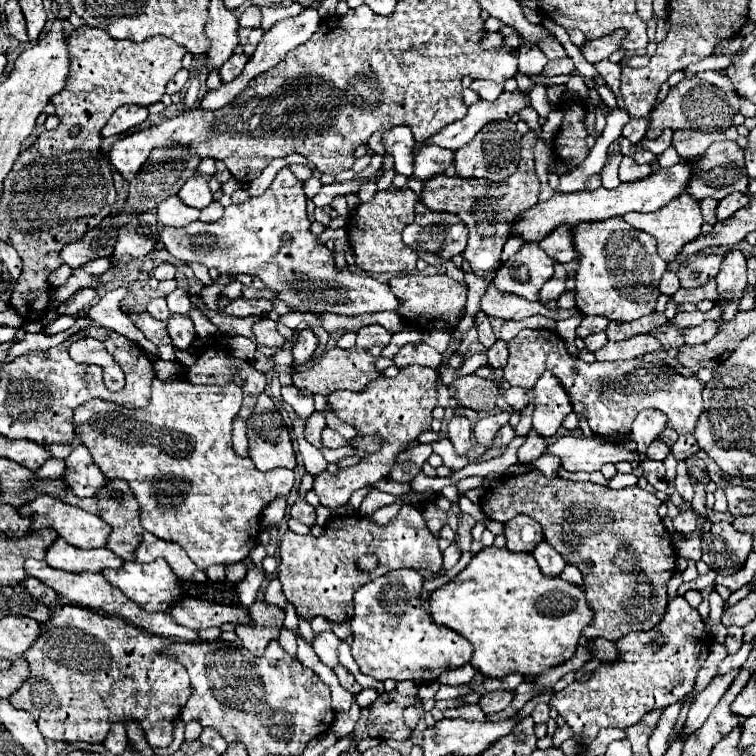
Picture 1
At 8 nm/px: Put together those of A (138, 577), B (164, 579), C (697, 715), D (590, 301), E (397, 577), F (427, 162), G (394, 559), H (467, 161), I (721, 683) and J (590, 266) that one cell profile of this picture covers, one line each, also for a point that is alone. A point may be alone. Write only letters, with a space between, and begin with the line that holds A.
A B
C I
D J
E
F
G
H

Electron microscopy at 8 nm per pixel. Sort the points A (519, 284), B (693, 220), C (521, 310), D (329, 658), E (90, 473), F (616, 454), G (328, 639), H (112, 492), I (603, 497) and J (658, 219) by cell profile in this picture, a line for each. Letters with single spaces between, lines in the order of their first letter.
A
B J
C
D G
E
F
H
I

